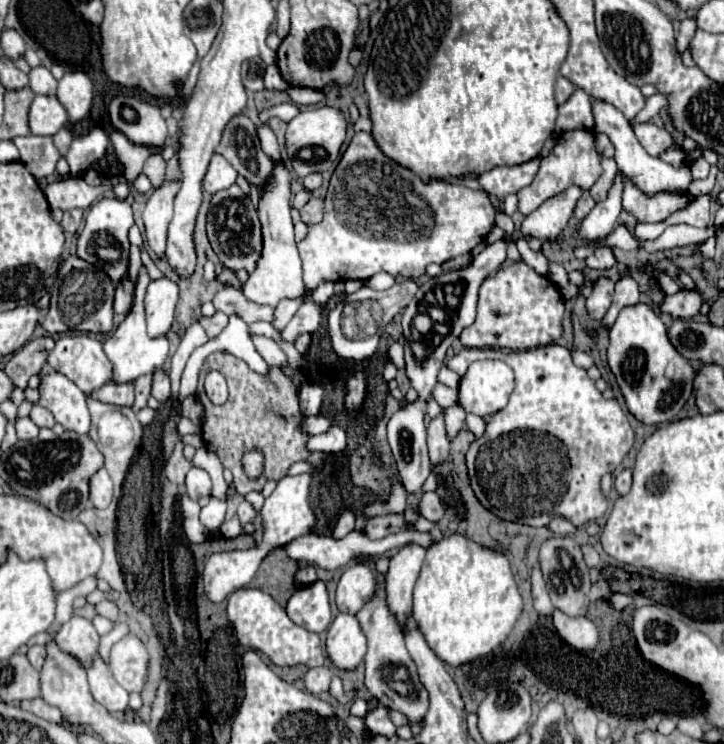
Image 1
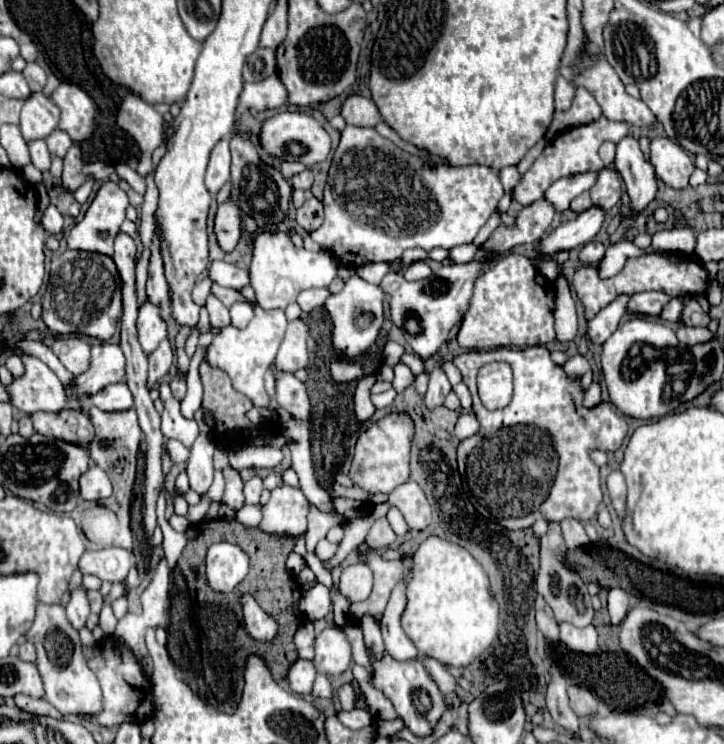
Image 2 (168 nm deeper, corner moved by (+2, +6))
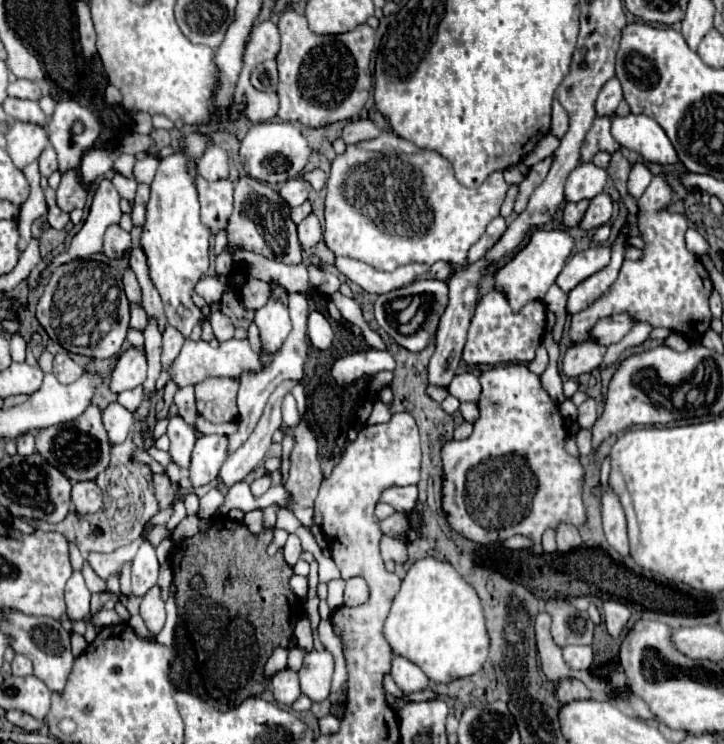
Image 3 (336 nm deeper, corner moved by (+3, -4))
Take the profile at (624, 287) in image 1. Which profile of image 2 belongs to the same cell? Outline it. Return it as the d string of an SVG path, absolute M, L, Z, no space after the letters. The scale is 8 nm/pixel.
M629 295L617 297L611 305L607 305L603 311L599 311L599 315L595 319L591 319L587 323L587 335L595 345L603 345L615 333L615 329L619 327L619 321L625 315L627 299L629 299Z

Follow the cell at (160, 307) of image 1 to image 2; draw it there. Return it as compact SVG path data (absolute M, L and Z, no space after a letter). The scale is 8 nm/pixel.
M145 301L145 305L139 309L137 335L139 335L141 349L147 357L157 349L157 345L163 341L163 337L167 337L167 325L159 317L159 307L151 305L149 301Z

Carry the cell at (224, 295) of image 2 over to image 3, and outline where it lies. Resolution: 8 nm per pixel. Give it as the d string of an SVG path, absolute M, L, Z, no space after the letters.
M204 277L204 279L200 279L198 285L196 285L196 293L202 295L208 305L220 303L222 293L224 293L224 285L222 285L216 277Z

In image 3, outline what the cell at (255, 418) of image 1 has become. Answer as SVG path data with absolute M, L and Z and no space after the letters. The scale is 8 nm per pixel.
M206 379L196 385L198 413L210 423L226 423L238 419L236 379Z

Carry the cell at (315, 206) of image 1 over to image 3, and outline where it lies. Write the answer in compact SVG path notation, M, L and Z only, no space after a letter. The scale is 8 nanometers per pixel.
M310 213L300 225L298 225L298 239L300 245L306 247L314 247L320 239L322 239L322 225L318 221L318 217L314 213Z

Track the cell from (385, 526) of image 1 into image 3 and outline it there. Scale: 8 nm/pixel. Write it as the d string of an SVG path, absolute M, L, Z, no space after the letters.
M382 535L380 553L382 553L384 561L394 561L394 563L404 563L406 561L406 545L402 541L386 537L386 535Z

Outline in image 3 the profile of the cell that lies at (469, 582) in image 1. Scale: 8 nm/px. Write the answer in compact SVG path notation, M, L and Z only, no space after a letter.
M436 557L418 559L408 569L384 623L384 637L394 653L416 663L434 683L474 675L490 649L478 593L450 563Z

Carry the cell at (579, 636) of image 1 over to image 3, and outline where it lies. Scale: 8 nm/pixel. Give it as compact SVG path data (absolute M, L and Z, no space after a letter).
M566 645L564 659L572 669L590 669L594 663L594 651L590 645Z

